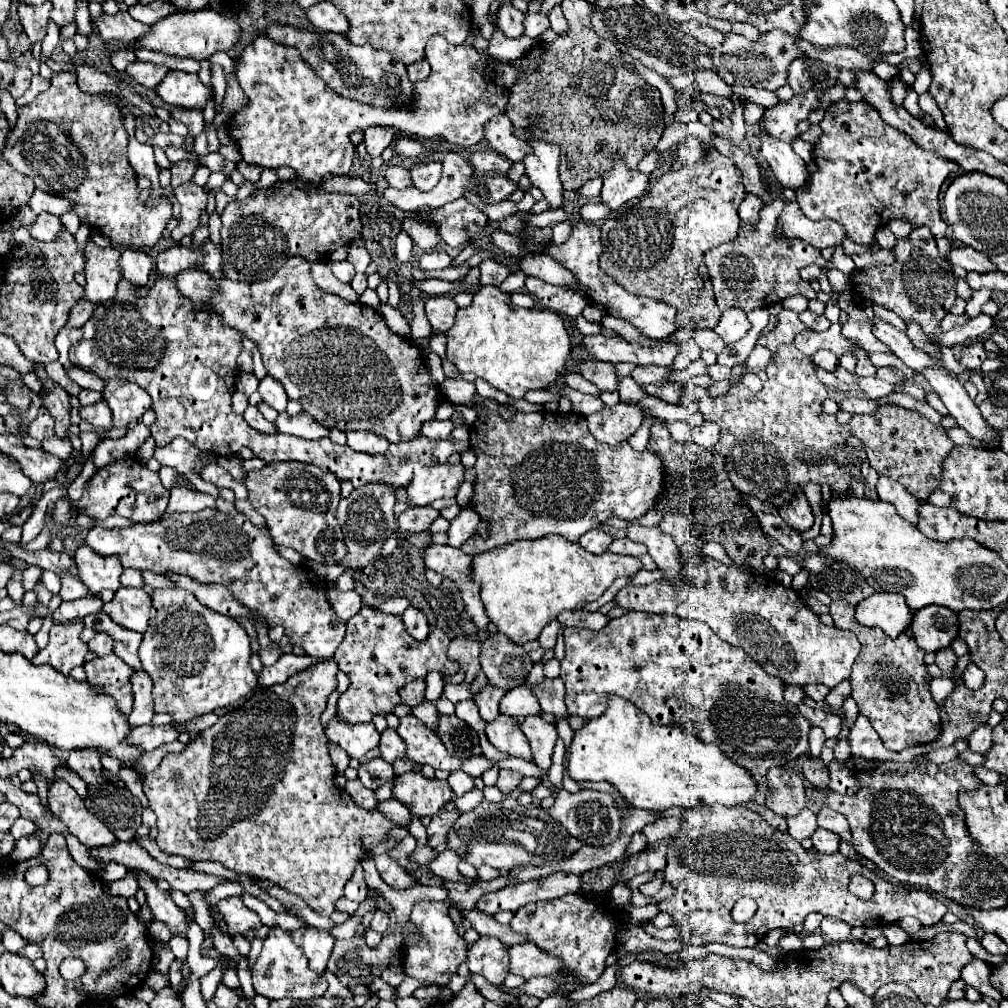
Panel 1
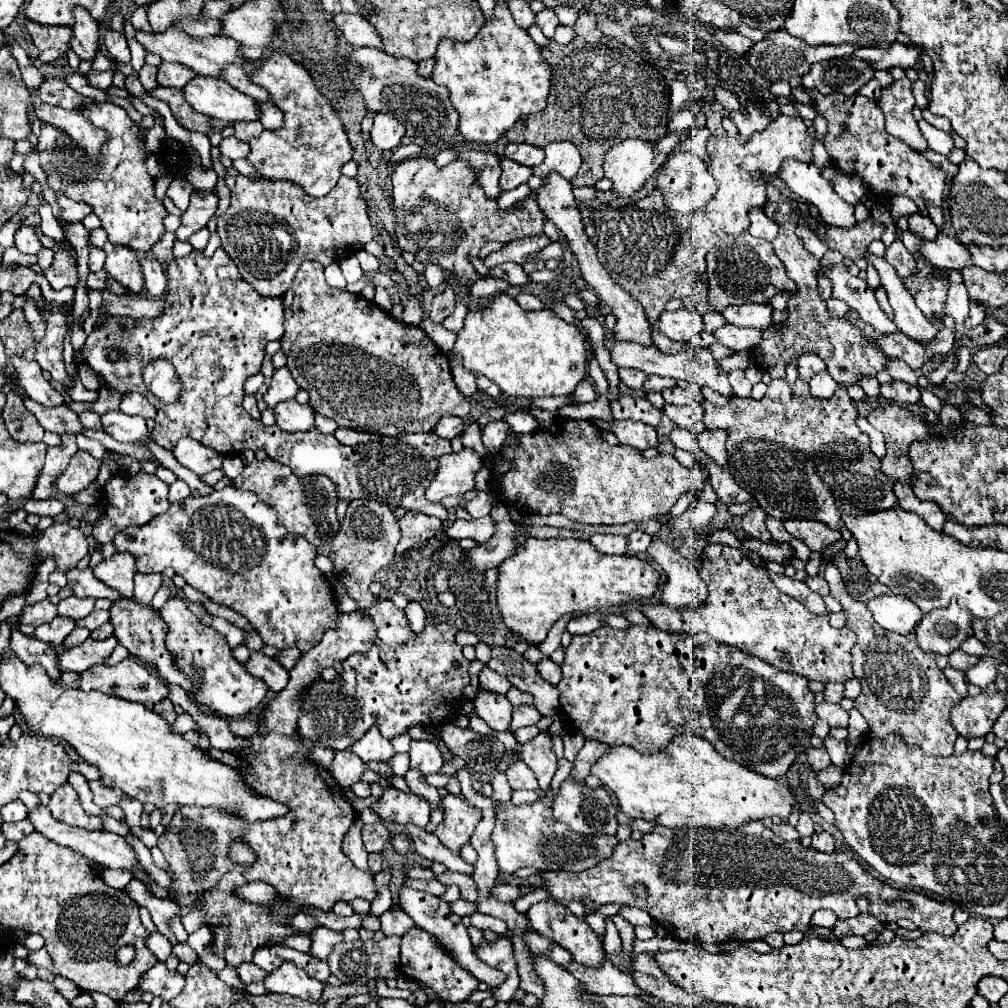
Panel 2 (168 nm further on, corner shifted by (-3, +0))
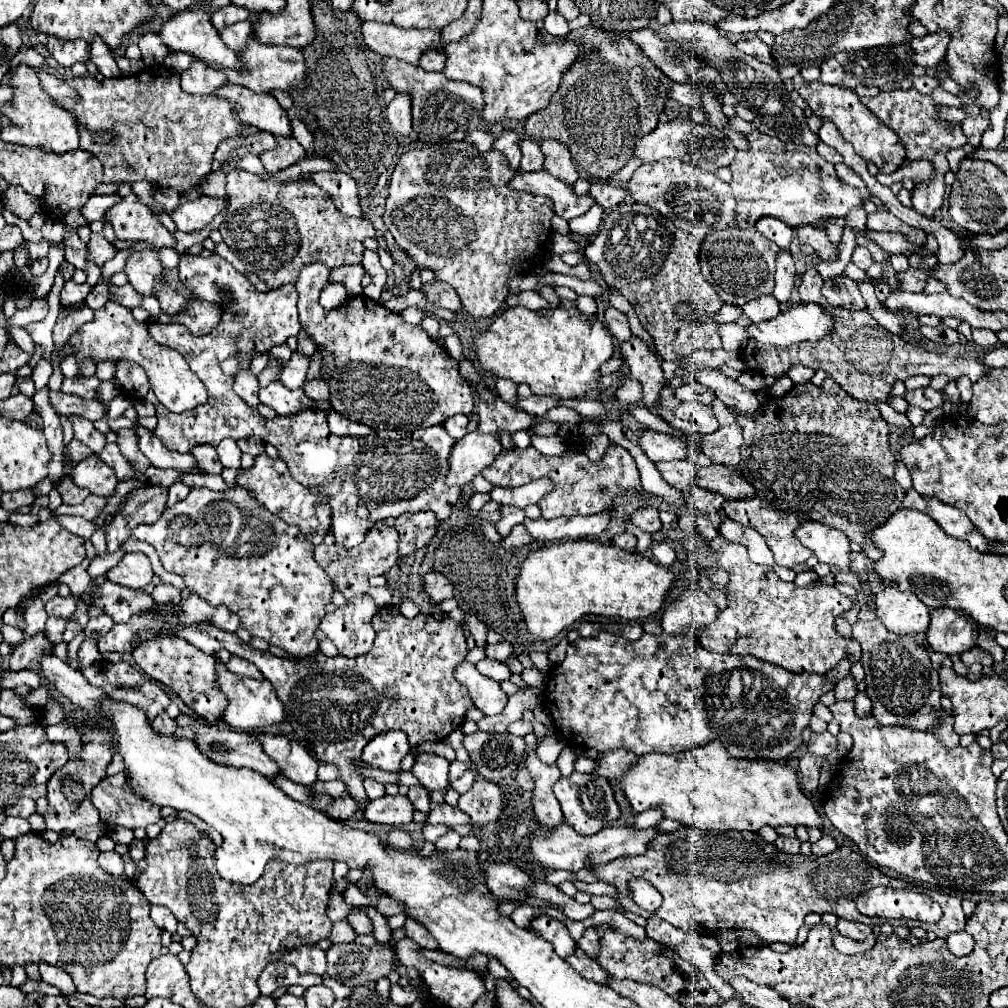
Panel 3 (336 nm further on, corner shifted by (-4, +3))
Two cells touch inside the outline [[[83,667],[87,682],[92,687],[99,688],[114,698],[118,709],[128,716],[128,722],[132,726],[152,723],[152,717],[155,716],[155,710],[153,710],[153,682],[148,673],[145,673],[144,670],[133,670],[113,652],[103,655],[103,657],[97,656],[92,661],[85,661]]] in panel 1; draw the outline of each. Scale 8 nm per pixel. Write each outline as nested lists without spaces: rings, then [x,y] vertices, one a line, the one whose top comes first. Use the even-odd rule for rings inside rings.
[[[113,652],[85,661],[83,667],[87,682],[114,698],[120,712],[129,716],[134,702],[131,682],[133,669]]]
[[[133,670],[131,682],[134,702],[128,722],[132,726],[150,724],[155,716],[152,678],[144,670]]]

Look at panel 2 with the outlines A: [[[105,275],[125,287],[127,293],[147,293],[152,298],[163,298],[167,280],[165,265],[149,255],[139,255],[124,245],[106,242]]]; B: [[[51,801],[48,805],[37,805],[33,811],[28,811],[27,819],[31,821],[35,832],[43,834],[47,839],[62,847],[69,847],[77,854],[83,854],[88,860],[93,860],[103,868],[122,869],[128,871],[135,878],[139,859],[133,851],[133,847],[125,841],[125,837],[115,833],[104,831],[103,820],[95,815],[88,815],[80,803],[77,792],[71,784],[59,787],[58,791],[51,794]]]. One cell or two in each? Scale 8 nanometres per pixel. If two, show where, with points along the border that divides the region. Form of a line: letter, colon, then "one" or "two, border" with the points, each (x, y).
A: two, border (140, 257), (138, 260), (139, 272), (142, 275), (145, 292)
B: two, border (47, 806), (48, 810), (56, 818), (66, 824), (81, 826), (88, 830), (101, 830)

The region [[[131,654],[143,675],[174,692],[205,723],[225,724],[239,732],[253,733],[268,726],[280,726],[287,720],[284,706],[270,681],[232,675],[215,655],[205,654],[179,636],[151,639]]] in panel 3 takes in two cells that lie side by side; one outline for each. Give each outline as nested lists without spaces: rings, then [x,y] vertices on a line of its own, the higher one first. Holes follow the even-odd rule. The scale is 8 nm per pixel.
[[[179,636],[151,639],[149,643],[143,643],[131,654],[143,675],[160,682],[174,692],[199,719],[210,725],[222,724],[228,700],[217,684],[218,661],[215,655],[205,654],[200,648]]]
[[[222,661],[217,663],[216,673],[217,684],[228,700],[222,724],[239,732],[253,733],[253,730],[262,730],[268,726],[280,726],[287,720],[284,706],[270,681],[232,675]]]

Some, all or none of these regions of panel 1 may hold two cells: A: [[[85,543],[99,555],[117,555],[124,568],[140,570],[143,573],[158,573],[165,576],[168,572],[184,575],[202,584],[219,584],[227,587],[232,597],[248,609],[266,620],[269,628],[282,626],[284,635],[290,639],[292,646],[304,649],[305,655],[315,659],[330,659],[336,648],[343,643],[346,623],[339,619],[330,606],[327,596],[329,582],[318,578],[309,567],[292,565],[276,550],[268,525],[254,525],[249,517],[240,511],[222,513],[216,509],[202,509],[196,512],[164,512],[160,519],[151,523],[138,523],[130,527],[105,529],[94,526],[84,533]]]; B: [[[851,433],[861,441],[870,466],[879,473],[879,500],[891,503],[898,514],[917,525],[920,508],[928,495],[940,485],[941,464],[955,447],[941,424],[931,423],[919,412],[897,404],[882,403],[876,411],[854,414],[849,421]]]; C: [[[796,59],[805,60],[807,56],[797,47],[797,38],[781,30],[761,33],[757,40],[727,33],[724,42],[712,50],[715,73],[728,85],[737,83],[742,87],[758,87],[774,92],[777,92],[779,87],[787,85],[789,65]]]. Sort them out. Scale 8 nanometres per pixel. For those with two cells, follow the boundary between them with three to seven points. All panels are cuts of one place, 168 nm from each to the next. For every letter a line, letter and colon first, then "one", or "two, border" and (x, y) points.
A: one
B: two, border (879, 475), (887, 475), (899, 482), (922, 502)
C: one

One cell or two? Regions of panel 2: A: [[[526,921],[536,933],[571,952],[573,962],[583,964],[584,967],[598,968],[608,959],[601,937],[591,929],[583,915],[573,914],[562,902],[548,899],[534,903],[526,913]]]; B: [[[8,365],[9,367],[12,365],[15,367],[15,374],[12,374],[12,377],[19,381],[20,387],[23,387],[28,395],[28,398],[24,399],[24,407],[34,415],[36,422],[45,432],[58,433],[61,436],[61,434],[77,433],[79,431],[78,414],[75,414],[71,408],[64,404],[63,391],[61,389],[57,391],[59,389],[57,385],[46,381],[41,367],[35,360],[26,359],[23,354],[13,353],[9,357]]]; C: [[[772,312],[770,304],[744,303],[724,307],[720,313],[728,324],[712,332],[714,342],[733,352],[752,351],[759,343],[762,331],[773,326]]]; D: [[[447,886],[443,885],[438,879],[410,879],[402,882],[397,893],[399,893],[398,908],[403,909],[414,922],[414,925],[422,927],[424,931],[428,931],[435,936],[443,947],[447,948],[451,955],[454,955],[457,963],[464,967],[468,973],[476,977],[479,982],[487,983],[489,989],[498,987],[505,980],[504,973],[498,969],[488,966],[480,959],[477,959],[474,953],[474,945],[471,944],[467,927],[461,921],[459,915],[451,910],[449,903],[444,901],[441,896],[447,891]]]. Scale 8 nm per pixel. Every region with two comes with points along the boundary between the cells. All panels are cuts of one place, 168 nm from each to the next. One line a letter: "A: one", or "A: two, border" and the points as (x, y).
A: one
B: two, border (28, 398), (45, 406), (63, 404)
C: two, border (727, 324), (750, 326), (757, 328), (761, 332)
D: two, border (405, 884), (423, 891), (440, 897)

